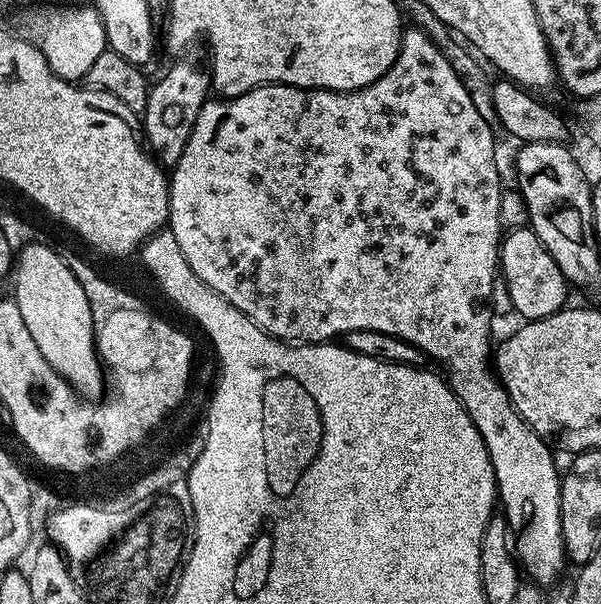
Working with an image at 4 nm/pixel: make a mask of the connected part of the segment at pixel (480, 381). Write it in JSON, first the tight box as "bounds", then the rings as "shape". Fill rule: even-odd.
{"bounds":[168,28,568,586],"shape":[[[406,28],[402,32],[402,48],[397,58],[372,84],[359,90],[305,90],[299,86],[271,84],[253,86],[235,98],[219,97],[218,102],[207,100],[202,103],[194,120],[194,127],[188,136],[180,160],[169,171],[168,185],[168,228],[184,252],[188,268],[202,285],[212,288],[230,306],[236,307],[248,320],[252,320],[265,334],[270,334],[287,344],[326,344],[347,332],[367,330],[388,332],[388,336],[400,336],[408,344],[416,344],[426,353],[431,363],[439,362],[450,373],[448,385],[460,404],[468,412],[476,432],[488,448],[488,456],[494,469],[496,498],[506,509],[505,521],[511,531],[519,530],[518,543],[512,546],[517,561],[524,567],[524,574],[534,582],[546,586],[554,582],[568,566],[566,549],[562,543],[562,513],[560,492],[562,480],[560,466],[554,463],[555,451],[516,412],[508,392],[492,369],[492,342],[490,346],[490,318],[482,301],[493,295],[494,281],[499,277],[498,247],[503,227],[499,222],[500,204],[504,193],[502,178],[498,175],[498,162],[494,159],[494,134],[491,123],[476,112],[460,76],[444,60],[444,52],[432,44],[423,30]]]}

